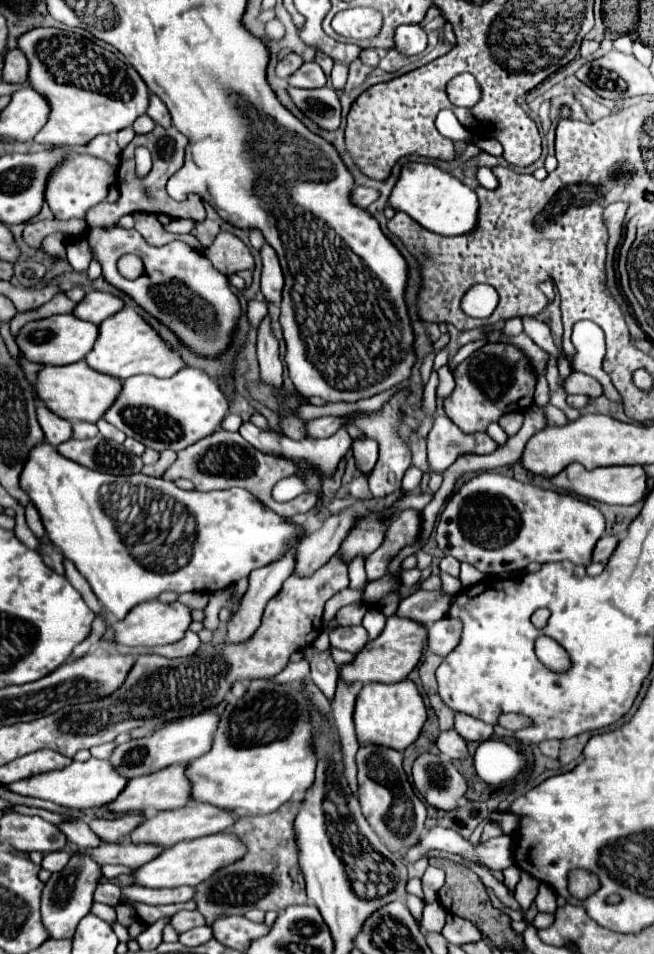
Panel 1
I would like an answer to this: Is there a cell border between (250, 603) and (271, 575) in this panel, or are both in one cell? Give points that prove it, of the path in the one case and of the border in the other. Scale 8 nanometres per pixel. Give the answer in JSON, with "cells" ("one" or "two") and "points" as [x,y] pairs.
{"cells":"one","points":[[254,600]]}

